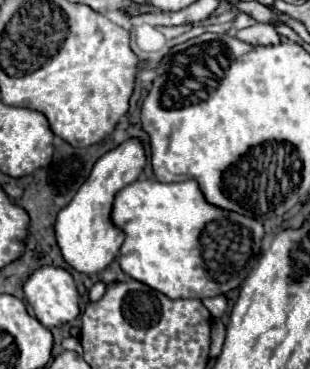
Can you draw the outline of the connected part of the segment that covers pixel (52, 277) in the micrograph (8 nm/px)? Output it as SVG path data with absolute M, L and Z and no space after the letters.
M39 268L27 278L23 292L35 312L35 318L45 328L61 326L79 316L77 288L73 276L63 268Z

